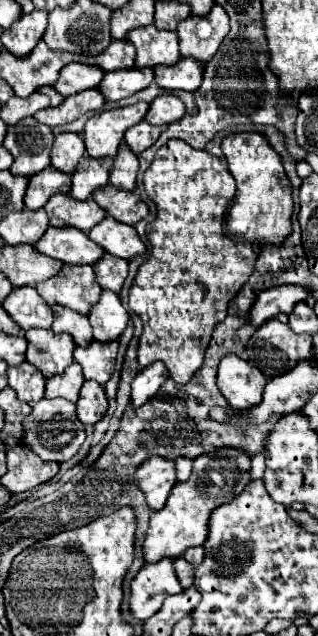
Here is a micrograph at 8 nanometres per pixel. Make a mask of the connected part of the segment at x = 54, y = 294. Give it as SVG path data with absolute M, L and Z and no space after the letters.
M63 264L59 274L35 286L49 306L67 306L79 314L89 314L91 306L99 302L101 286L95 282L93 266Z

